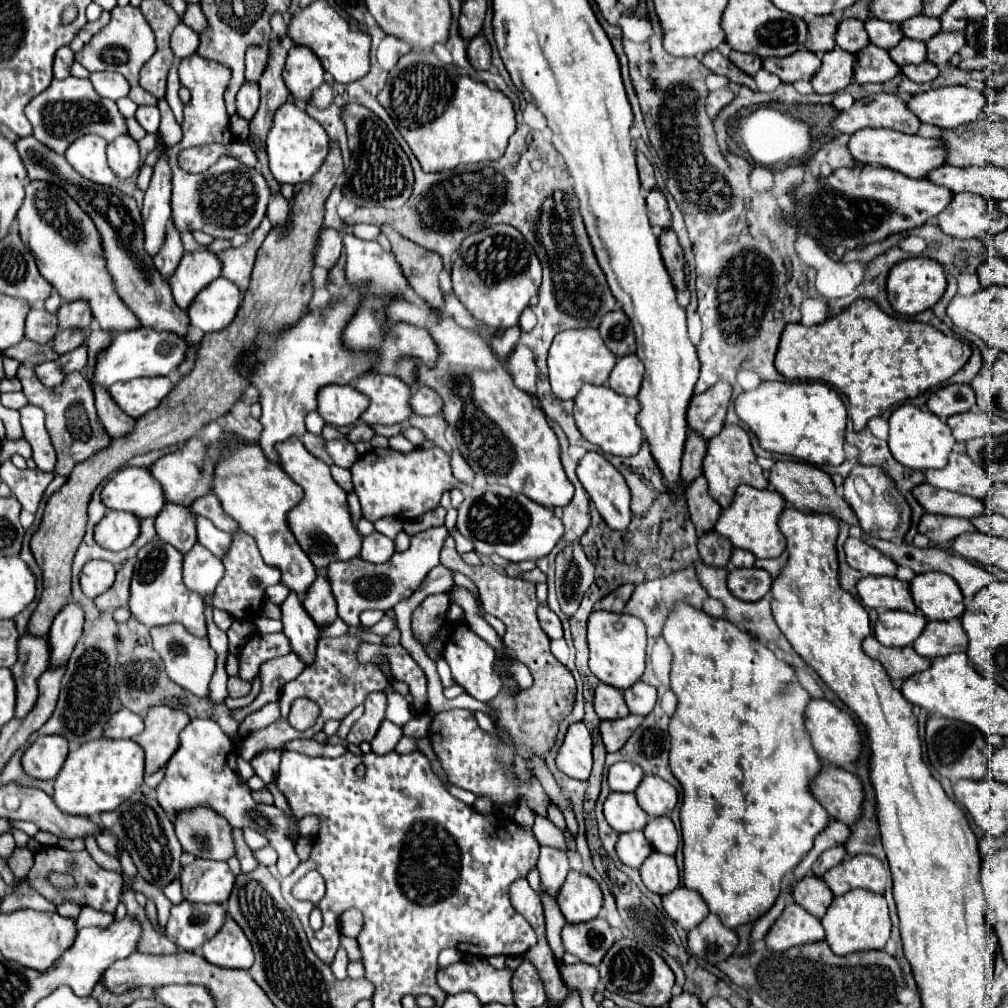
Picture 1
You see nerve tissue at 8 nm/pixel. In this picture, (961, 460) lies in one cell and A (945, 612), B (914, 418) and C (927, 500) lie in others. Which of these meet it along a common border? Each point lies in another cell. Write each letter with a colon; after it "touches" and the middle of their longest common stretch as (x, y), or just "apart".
A: apart
B: touches (936, 468)
C: touches (953, 491)

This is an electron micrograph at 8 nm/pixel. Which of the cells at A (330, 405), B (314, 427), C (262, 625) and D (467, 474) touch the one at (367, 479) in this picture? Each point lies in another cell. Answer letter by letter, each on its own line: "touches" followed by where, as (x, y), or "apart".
A: apart
B: apart
C: apart
D: touches (452, 473)

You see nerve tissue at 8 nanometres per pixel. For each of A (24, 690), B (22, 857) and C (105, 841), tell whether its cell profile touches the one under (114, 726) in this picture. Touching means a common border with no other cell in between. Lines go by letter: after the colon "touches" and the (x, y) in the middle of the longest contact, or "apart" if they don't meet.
A: apart
B: apart
C: apart

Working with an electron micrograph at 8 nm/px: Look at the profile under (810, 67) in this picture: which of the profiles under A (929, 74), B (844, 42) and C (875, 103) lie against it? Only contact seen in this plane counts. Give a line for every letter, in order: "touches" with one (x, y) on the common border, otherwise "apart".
A: apart
B: apart
C: apart

